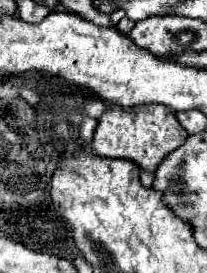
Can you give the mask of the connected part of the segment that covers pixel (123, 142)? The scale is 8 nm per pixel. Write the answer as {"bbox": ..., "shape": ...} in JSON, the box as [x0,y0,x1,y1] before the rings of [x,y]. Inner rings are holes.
{"bbox":[91,106,187,172],"shape":[[[135,106],[135,110],[115,110],[107,108],[95,128],[91,142],[91,152],[101,158],[123,158],[135,162],[141,170],[155,172],[159,162],[181,146],[187,132],[179,126],[175,114],[167,106]]]}

